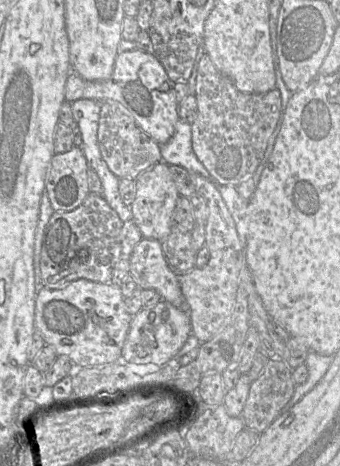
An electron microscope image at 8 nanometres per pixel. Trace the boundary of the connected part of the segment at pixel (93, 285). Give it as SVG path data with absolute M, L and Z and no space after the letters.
M83 278L57 290L42 287L36 295L35 329L41 332L46 345L53 346L58 356L69 357L76 368L104 366L117 362L122 359L122 348L133 318L127 311L124 299L120 286Z

